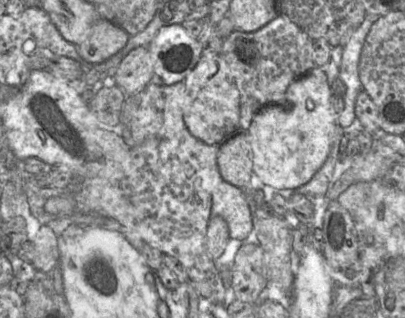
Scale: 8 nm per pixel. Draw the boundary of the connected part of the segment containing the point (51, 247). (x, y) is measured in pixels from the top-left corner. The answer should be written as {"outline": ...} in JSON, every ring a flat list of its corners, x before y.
{"outline":[[42,225,33,240,34,258,31,264,38,274,46,274,58,266,58,237,48,225]]}

